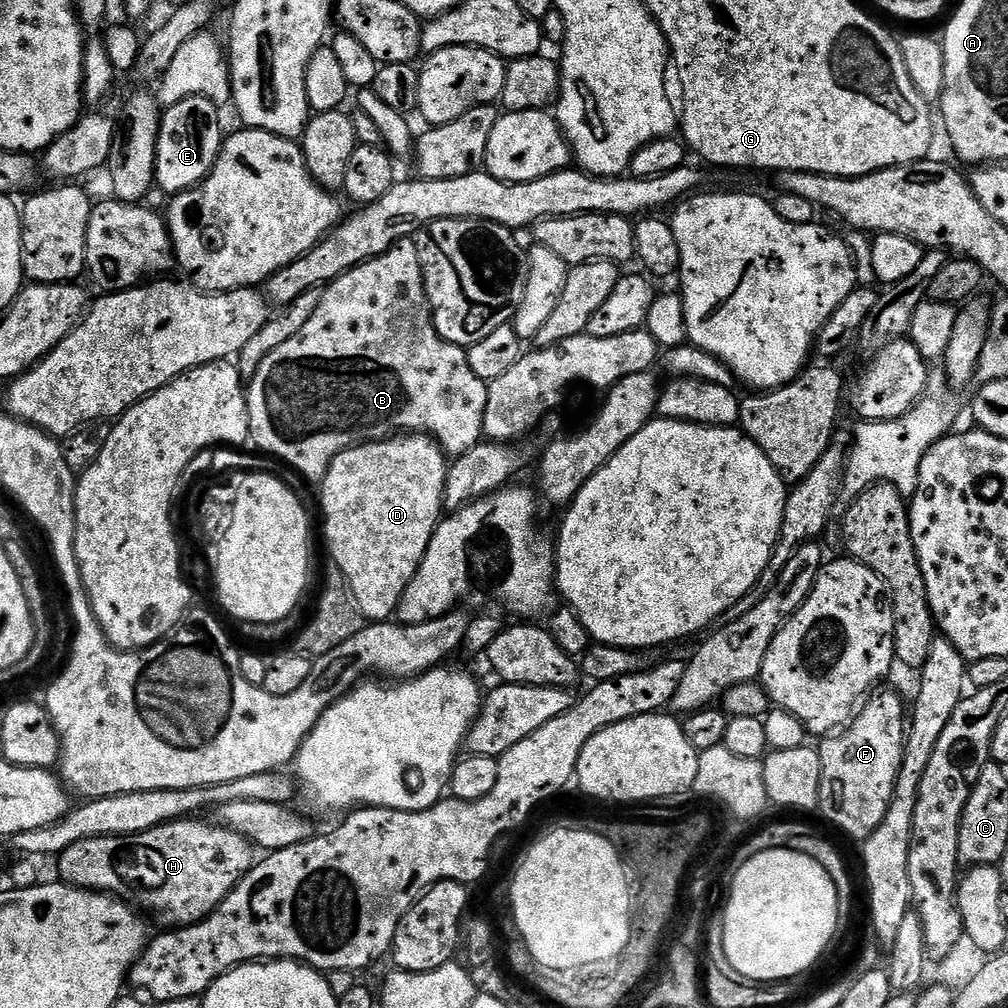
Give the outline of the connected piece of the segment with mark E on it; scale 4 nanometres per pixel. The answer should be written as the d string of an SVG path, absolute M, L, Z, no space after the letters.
M191 96L171 105L160 117L160 134L156 151L155 187L167 194L195 188L210 174L216 164L226 131L220 125L221 109L201 96Z

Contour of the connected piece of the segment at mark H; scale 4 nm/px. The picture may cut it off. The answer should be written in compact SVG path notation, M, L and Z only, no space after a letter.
M185 818L183 820L170 820L167 824L160 824L156 828L151 828L145 832L139 832L133 836L99 836L98 838L86 838L74 842L74 846L70 846L64 852L60 853L58 863L60 863L60 876L59 879L63 883L71 884L73 888L86 888L89 890L99 890L109 894L115 894L133 905L139 906L141 909L149 908L152 912L157 912L160 916L165 916L169 920L169 925L183 926L185 924L196 924L199 920L205 920L224 899L230 895L236 888L236 884L249 870L252 869L254 857L254 845L251 840L248 840L242 834L238 834L229 828L223 828L222 825L217 823L200 820L204 818Z

